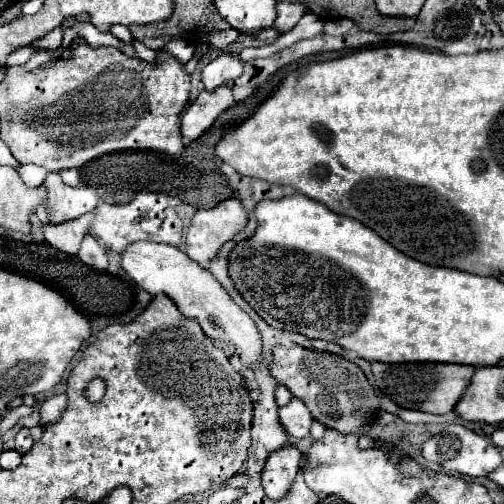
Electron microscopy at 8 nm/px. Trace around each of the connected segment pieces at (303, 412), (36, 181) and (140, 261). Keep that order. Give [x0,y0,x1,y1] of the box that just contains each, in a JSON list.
[[279,399,313,439],[18,164,48,187],[123,241,263,373]]

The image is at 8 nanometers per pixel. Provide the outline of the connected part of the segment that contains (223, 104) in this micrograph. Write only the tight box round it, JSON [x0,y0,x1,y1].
[181,85,233,139]

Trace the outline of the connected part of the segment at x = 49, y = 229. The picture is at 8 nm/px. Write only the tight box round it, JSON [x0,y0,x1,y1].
[31,213,95,255]

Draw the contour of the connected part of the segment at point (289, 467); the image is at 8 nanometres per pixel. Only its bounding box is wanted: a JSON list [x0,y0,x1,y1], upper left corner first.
[261,445,301,501]

